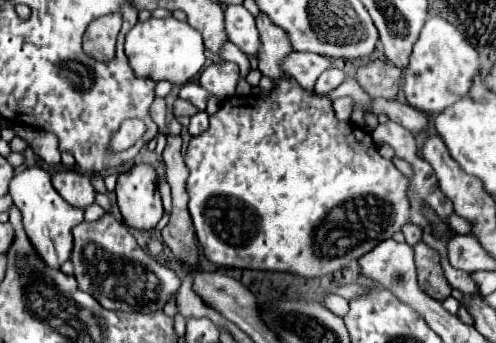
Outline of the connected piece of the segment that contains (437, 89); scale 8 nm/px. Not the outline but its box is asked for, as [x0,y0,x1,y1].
[404,17,480,113]

